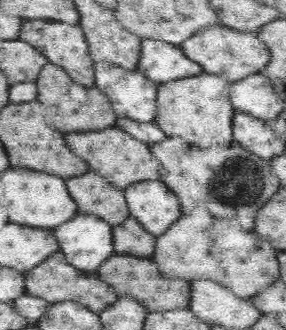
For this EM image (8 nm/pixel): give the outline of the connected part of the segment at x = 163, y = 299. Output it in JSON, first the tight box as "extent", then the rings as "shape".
{"extent":[96,255,190,313],"shape":[[[112,255],[104,260],[96,270],[100,280],[114,288],[119,297],[132,297],[150,313],[184,309],[190,302],[190,283],[183,279],[165,278],[159,273],[158,266],[150,258],[131,255]]]}

